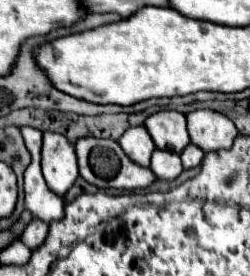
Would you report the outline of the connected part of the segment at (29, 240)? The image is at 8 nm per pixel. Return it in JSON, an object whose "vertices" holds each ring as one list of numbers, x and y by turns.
{"vertices":[[33,219,33,221,27,225,27,229,23,231,21,241,33,251,33,249,37,249,41,243,45,243,47,233,49,233,49,225,43,223,43,221,39,221,39,219]]}

